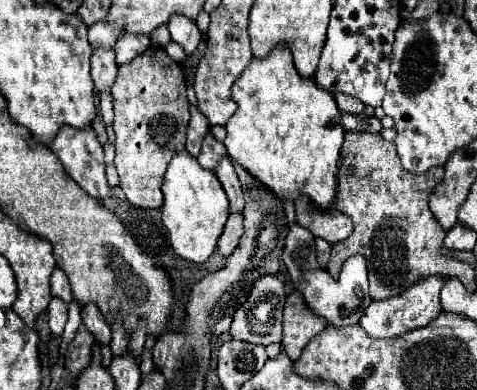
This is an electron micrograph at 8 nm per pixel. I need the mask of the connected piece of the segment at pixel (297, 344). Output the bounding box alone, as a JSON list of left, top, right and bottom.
[282,291,326,361]

